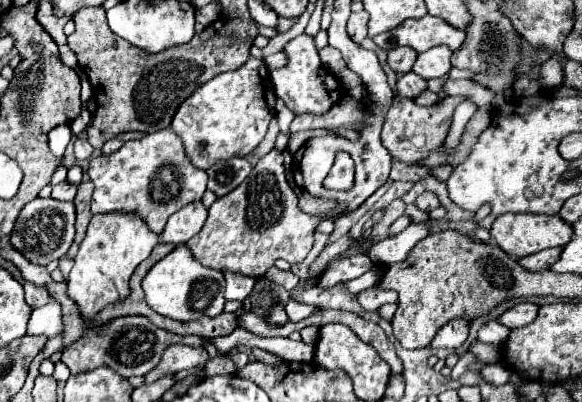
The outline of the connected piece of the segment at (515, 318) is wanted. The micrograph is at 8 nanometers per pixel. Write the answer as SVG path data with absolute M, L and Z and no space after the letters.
M521 302L521 304L515 304L511 310L507 310L499 322L505 324L507 328L521 328L521 326L527 326L531 324L539 314L539 306L537 304L531 304L531 302Z

